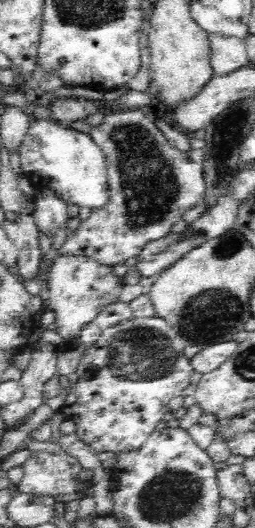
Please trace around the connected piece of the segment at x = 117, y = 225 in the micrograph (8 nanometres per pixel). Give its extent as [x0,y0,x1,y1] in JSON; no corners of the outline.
[61,108,207,264]

